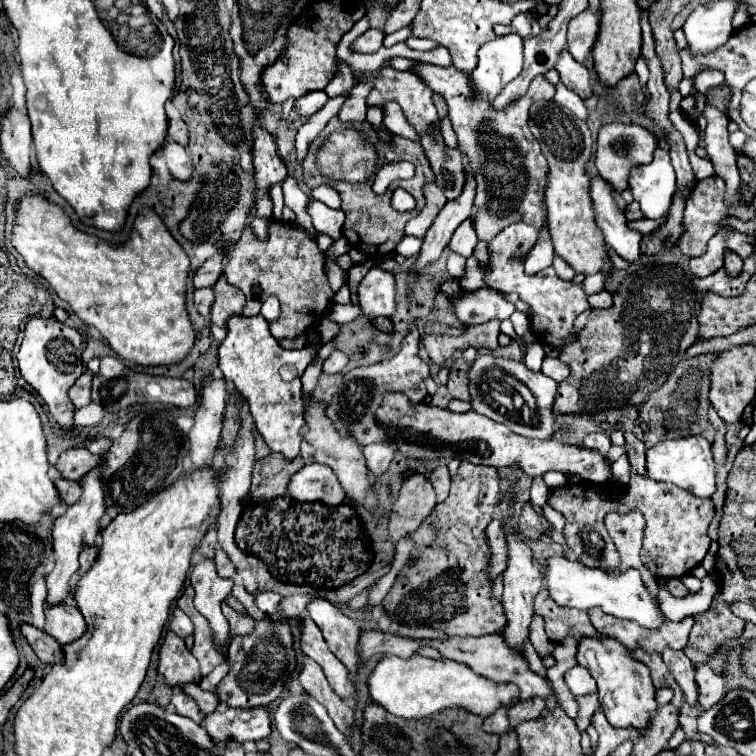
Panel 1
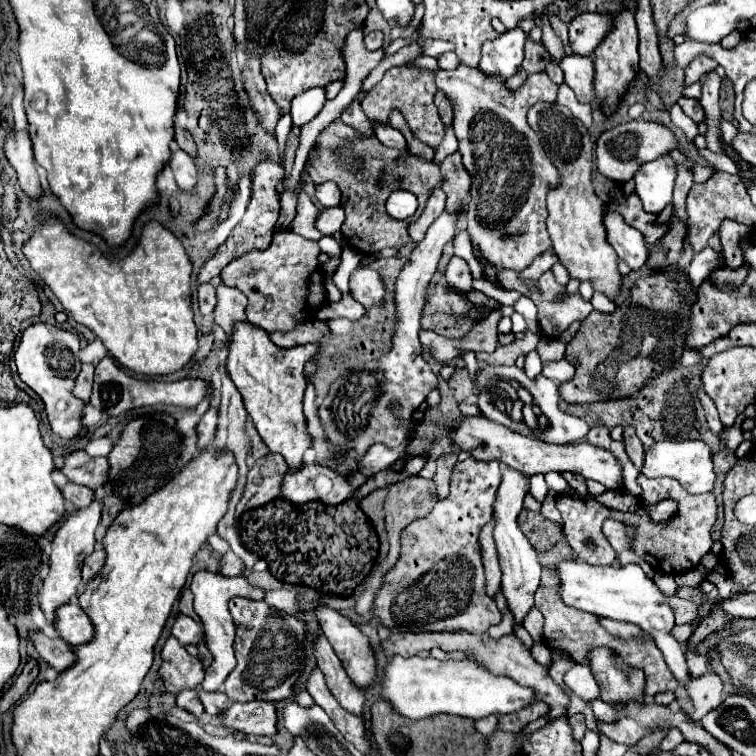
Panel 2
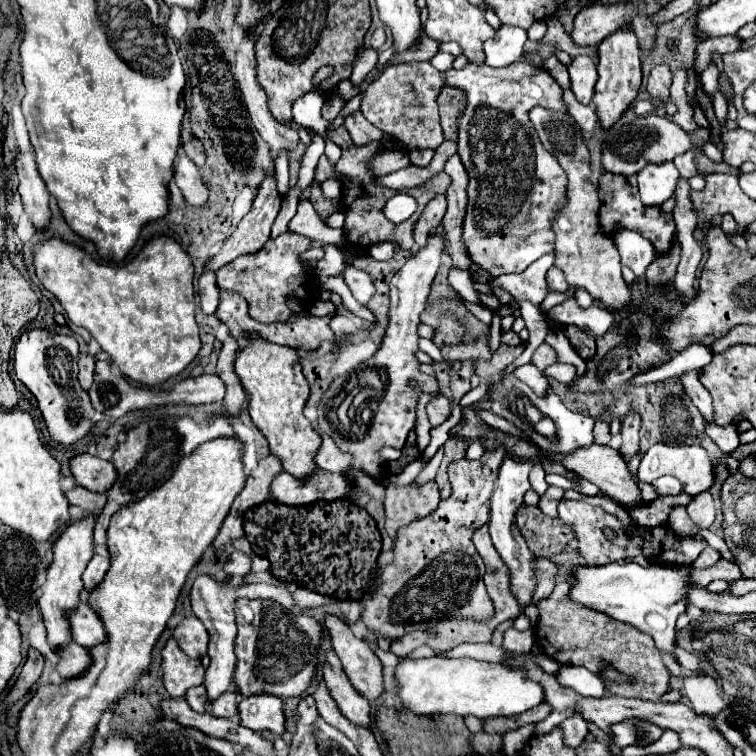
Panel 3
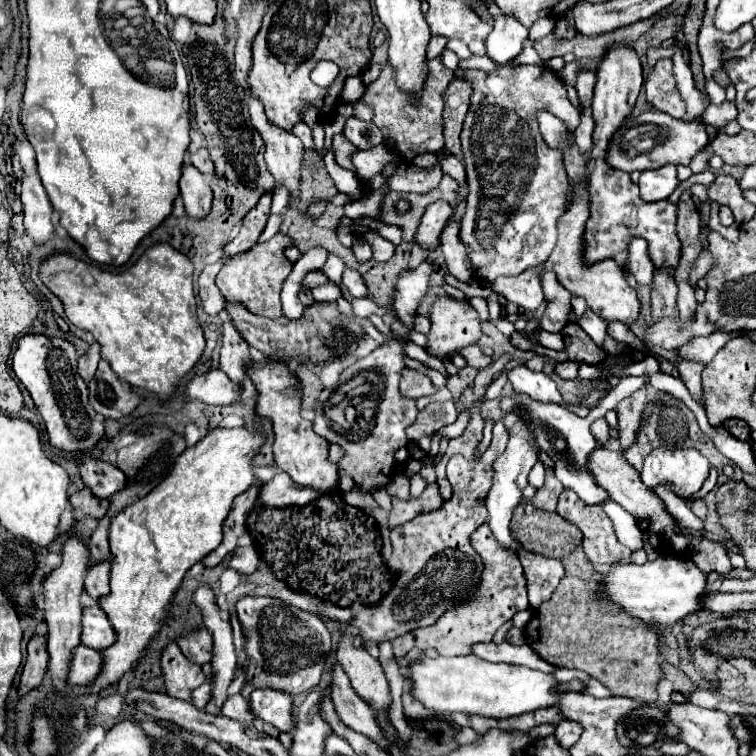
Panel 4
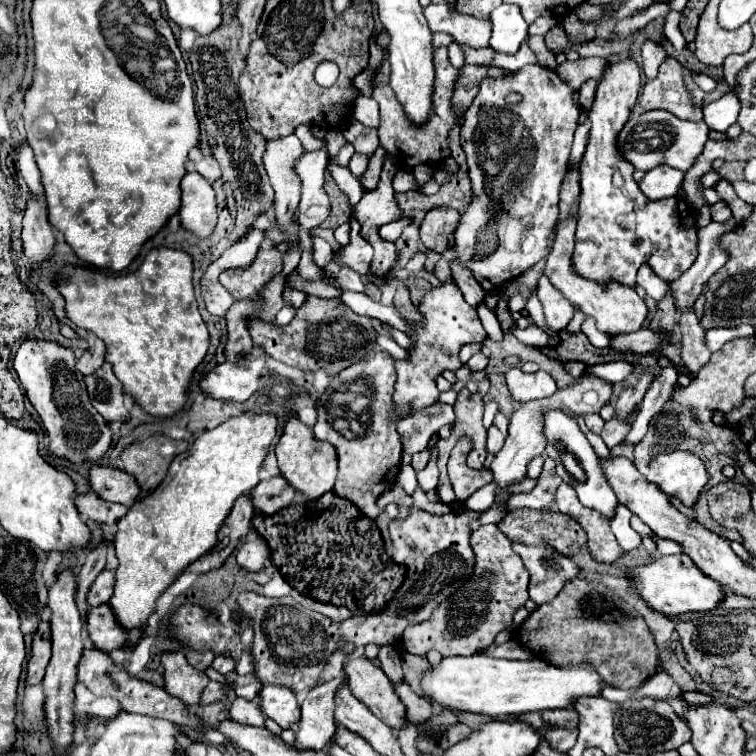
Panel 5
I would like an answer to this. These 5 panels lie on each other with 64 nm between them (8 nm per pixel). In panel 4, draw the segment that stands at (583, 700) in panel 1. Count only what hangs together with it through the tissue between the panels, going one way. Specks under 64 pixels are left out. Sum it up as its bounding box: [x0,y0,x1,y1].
[556,720,582,748]

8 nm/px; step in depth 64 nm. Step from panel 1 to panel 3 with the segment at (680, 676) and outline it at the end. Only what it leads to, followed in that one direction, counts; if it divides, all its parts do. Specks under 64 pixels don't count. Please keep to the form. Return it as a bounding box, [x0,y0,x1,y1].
[570,562,688,660]

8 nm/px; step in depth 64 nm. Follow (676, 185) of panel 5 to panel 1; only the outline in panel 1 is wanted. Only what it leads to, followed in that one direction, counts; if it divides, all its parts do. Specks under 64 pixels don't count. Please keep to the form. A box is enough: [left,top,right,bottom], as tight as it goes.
[628,148,676,218]

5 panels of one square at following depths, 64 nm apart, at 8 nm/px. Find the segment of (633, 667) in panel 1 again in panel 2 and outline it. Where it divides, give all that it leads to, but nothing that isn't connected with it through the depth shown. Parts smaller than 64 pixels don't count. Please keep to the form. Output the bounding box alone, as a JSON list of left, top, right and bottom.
[588,648,646,720]

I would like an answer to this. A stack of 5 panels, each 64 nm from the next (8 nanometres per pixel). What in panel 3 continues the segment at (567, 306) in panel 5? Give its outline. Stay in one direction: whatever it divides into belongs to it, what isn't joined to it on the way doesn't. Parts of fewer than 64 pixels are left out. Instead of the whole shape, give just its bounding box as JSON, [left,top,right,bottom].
[546,266,568,292]

